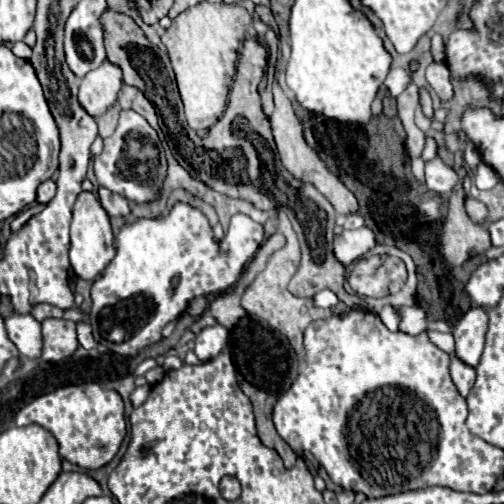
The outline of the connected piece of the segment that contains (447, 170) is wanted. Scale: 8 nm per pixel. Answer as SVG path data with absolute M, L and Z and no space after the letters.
M438 156L426 164L426 188L436 194L448 194L458 182L456 172Z

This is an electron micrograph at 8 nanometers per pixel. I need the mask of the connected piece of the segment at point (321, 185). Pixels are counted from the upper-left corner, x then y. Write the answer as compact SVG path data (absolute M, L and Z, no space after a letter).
M274 82L274 102L276 102L276 110L270 116L270 124L272 124L272 132L274 132L274 140L276 140L276 148L280 154L280 160L284 164L284 168L298 180L302 182L310 182L320 194L324 194L330 204L336 208L338 214L354 214L358 212L358 200L356 196L326 168L326 164L318 158L318 154L306 144L304 136L302 136L302 124L298 122L292 102L288 100L288 96L282 92L282 88L278 86L278 82Z

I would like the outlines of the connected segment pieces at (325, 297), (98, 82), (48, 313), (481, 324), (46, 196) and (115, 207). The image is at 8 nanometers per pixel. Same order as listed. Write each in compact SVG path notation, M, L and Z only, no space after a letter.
M320 290L320 292L314 294L314 302L316 302L316 306L320 306L320 308L332 308L332 306L336 306L340 300L338 300L338 296L336 296L332 290Z
M104 60L98 68L88 72L80 80L78 100L90 116L102 116L112 104L116 104L118 92L122 88L122 70Z
M36 304L30 314L32 314L38 322L42 322L42 320L46 320L46 318L62 318L64 310L56 308L56 306L50 306L50 304Z
M472 306L456 323L454 338L456 338L456 356L476 366L480 362L484 350L484 336L488 330L488 314L480 306Z
M46 180L44 184L40 184L40 188L38 188L38 202L40 204L46 204L46 202L50 202L52 198L54 198L54 194L56 194L56 184L54 184L54 180Z
M100 188L98 190L98 196L100 196L100 202L104 206L104 210L118 218L118 216L128 216L130 214L130 206L128 206L128 200L120 194L114 194L114 192L108 192L108 188Z

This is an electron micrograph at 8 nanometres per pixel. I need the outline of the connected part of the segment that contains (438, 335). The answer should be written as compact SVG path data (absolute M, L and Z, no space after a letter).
M430 332L430 340L444 352L454 352L454 338L452 334L442 334L442 332Z

